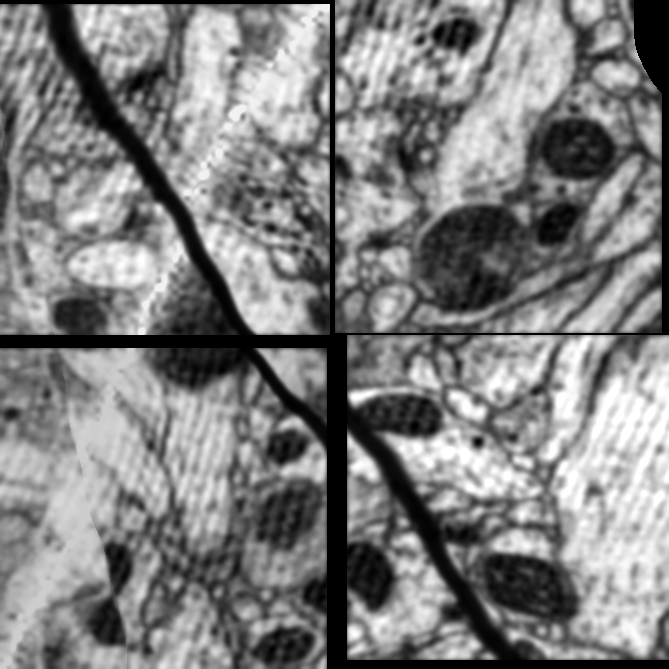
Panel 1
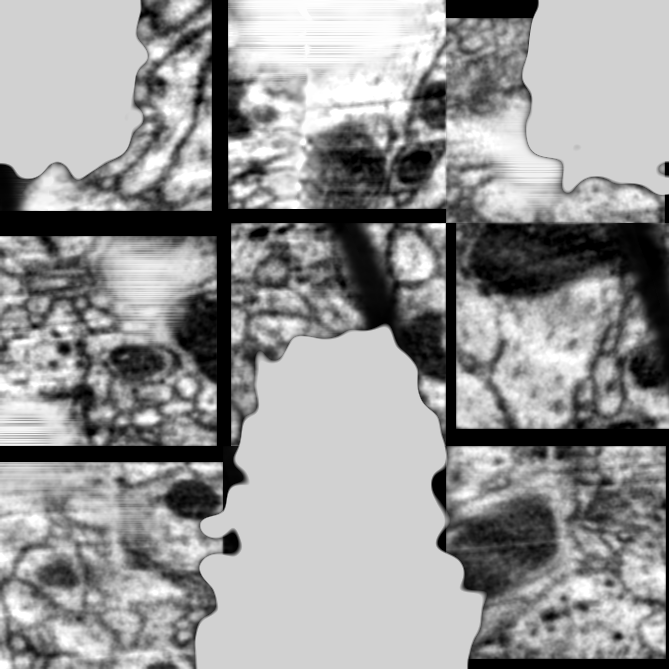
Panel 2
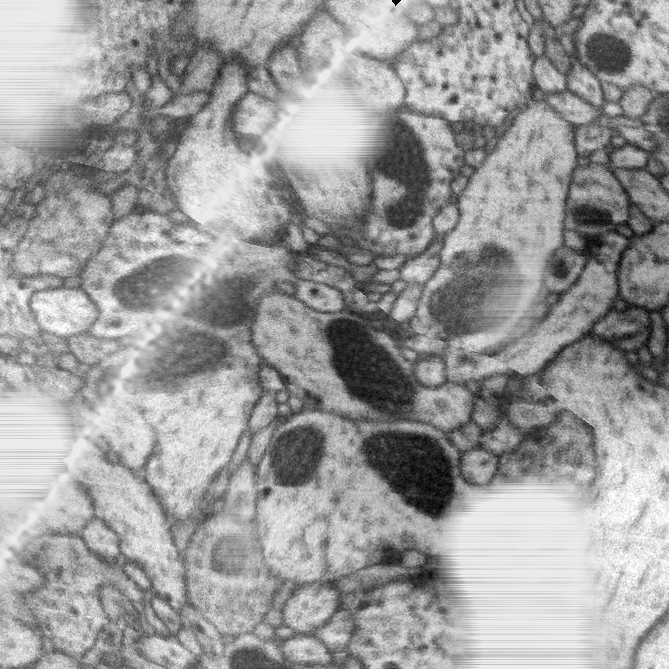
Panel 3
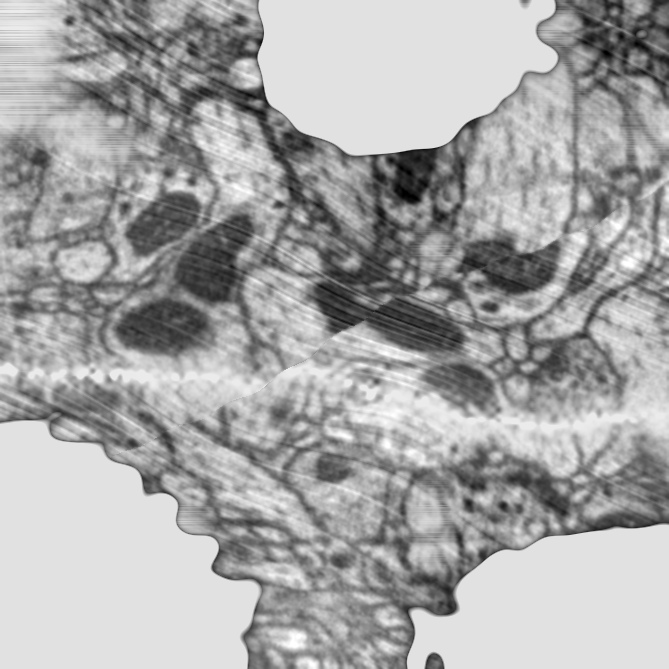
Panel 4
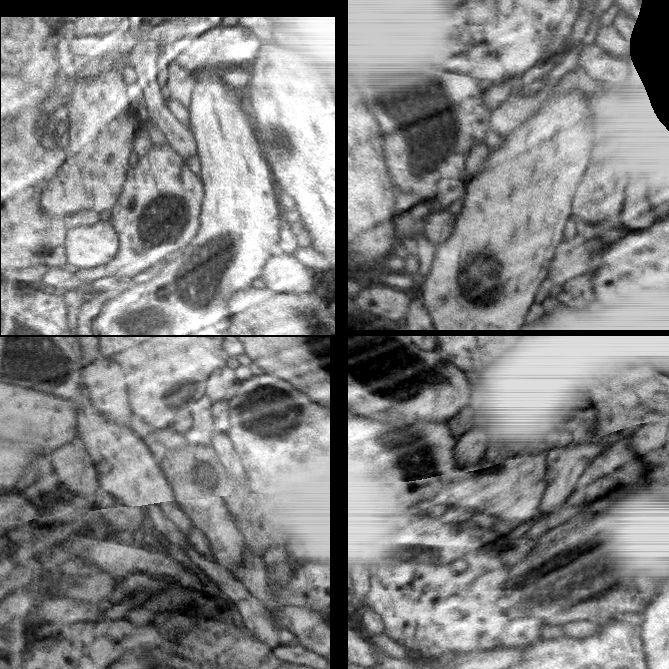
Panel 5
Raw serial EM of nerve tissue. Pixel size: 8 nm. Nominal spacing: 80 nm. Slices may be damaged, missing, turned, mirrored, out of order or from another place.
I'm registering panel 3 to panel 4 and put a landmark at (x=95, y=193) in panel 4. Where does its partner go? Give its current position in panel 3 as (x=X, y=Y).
(x=79, y=241)

